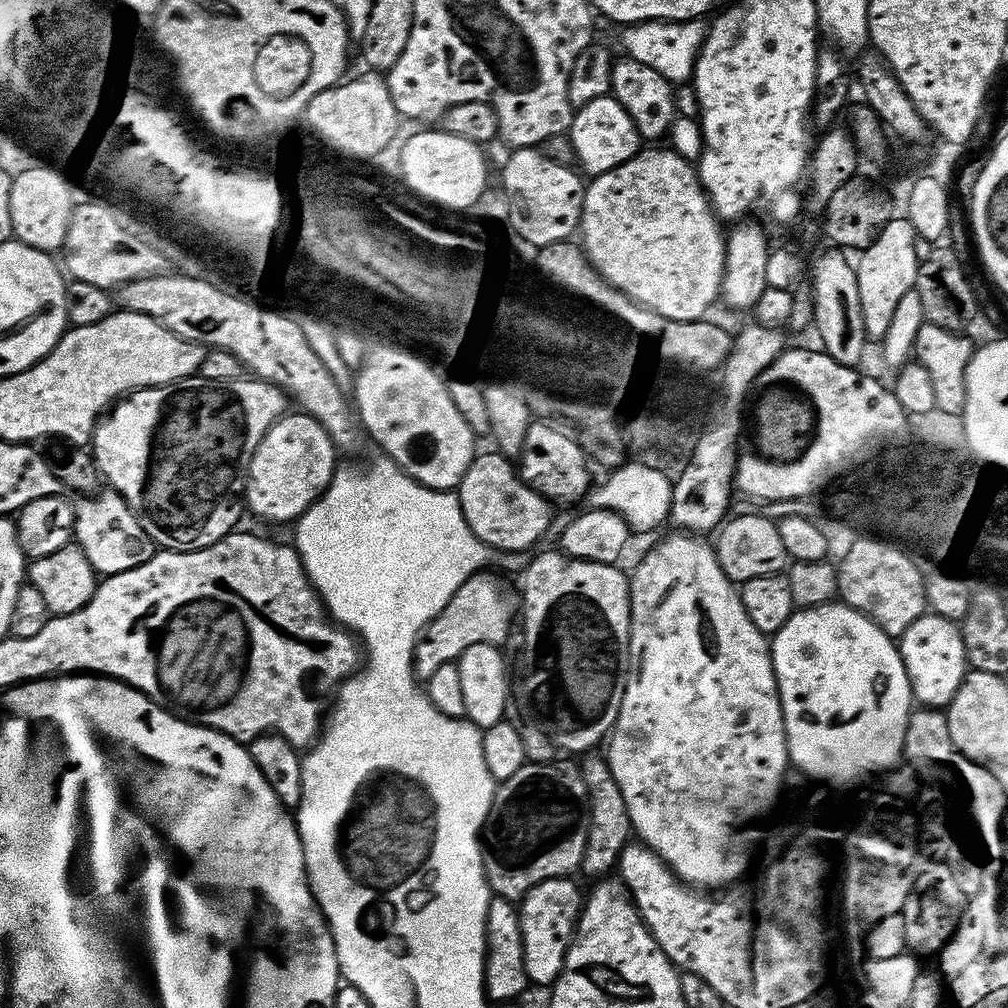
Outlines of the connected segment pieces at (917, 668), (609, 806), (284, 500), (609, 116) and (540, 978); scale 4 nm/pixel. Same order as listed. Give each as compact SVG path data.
M935 614L919 616L899 637L898 647L915 703L926 708L947 709L954 694L960 689L969 667L968 655L964 649L964 634L957 621Z
M588 754L583 757L582 771L588 786L588 797L592 806L592 825L588 831L586 850L582 854L579 866L581 873L591 878L604 878L608 872L617 867L622 850L630 843L634 829L630 822L630 814L626 810L626 798L622 798L622 790L618 790L618 782L614 782L614 774L610 774L607 759Z
M285 414L276 423L268 428L268 433L262 438L262 442L254 450L252 460L248 464L246 473L246 487L242 493L246 501L246 508L256 516L264 520L289 520L295 521L304 515L315 500L320 499L323 492L328 489L328 484L336 475L338 467L338 449L332 443L332 439L326 434L326 430L313 416L299 414L291 416Z
M612 95L599 96L586 106L575 109L570 120L572 148L576 152L576 164L585 177L601 176L614 170L642 148L640 131L634 126L630 114L622 110L622 106Z
M561 878L558 880L547 880L538 886L534 886L519 901L518 911L520 914L520 925L522 926L522 938L524 939L524 965L529 981L533 985L551 986L556 983L560 971L564 965L564 959L568 953L568 946L572 942L576 931L576 922L580 919L582 911L582 892L576 889L575 879Z

